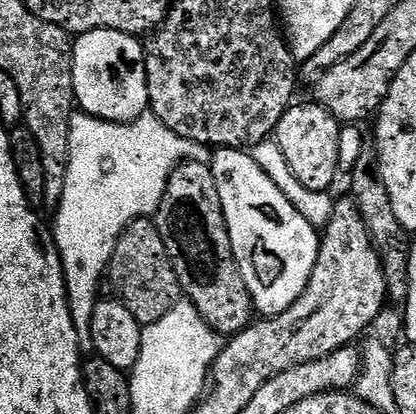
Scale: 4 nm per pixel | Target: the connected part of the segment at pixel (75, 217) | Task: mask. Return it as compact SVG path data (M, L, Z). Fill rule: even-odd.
M73 113L68 116L68 173L64 182L64 192L56 211L56 247L60 250L60 259L64 262L62 274L64 285L68 289L68 308L72 311L72 320L80 334L81 344L92 342L91 317L98 302L96 286L101 286L105 278L108 262L114 253L115 242L119 235L140 218L155 216L162 197L168 188L168 179L172 172L185 162L195 151L197 144L178 137L157 115L145 113L141 119L112 123L109 119L97 119L95 115Z

